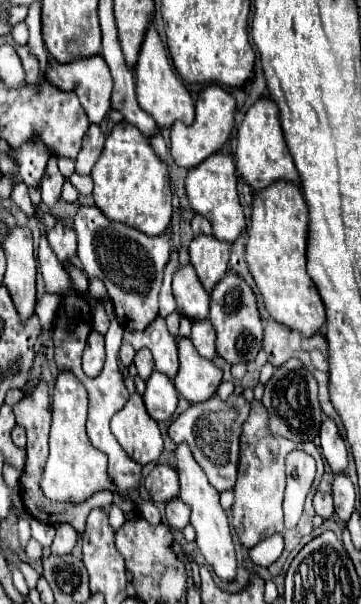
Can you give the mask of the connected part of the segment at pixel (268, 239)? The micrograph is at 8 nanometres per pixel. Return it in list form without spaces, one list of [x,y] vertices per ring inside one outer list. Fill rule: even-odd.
[[[275,181],[273,185],[257,193],[251,211],[251,227],[247,231],[249,239],[245,247],[245,259],[269,315],[275,321],[281,321],[281,325],[299,331],[303,337],[319,333],[325,323],[323,301],[305,267],[307,233],[309,213],[297,185]]]

